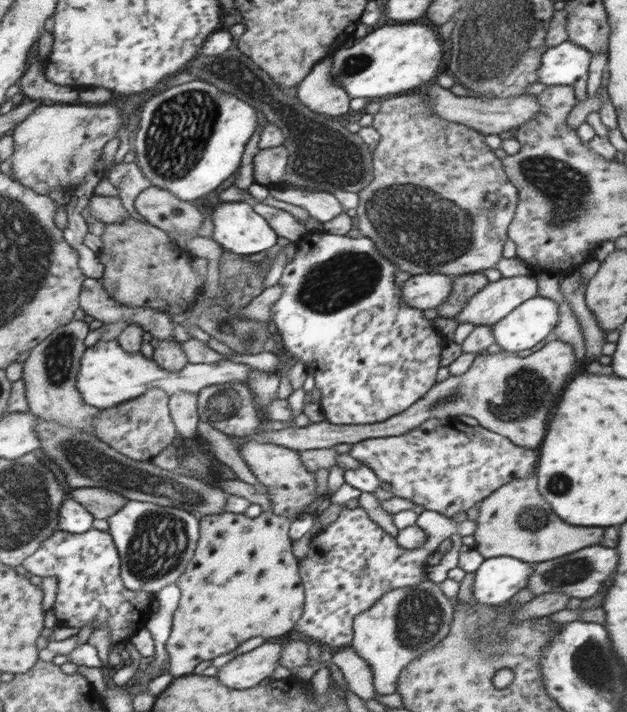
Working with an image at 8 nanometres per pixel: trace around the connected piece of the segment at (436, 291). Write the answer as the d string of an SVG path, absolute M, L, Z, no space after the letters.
M423 273L411 275L401 283L401 300L419 310L437 308L451 291L451 276Z

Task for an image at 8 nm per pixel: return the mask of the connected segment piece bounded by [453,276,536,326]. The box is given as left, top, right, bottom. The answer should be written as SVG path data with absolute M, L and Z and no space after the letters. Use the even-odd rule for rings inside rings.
M533 276L501 277L488 282L473 294L454 316L455 322L469 322L474 326L493 325L528 298L536 296L536 282Z

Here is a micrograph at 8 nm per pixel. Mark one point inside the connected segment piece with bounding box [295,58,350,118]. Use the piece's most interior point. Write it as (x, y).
(318, 92)

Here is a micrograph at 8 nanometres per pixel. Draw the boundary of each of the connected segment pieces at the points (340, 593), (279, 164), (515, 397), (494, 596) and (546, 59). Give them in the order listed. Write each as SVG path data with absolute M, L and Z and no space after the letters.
M359 505L353 509L343 506L335 521L317 532L309 541L309 549L301 558L300 566L301 584L304 587L303 614L297 620L296 627L292 628L299 634L298 636L304 636L305 639L313 641L317 640L331 648L349 647L352 642L352 621L359 612L364 612L367 608L372 607L389 590L414 586L422 582L425 557L435 552L439 543L448 539L451 534L459 534L461 537L469 536L475 529L474 522L467 519L457 524L437 512L427 512L425 543L415 549L405 549L405 547L401 547L401 544L397 544L397 540L387 536L387 533L385 536L377 536L379 528L367 516L368 514Z
M283 145L266 150L260 150L257 153L257 156L254 158L254 176L256 183L263 185L265 188L295 188L286 183L286 179L283 178L283 176L285 176L285 169L287 167L285 164L287 164L287 151L285 151L285 147Z
M550 338L539 350L525 357L519 357L514 353L499 351L495 354L478 354L470 364L467 370L459 374L459 376L449 376L445 380L437 382L428 392L425 392L425 399L416 400L408 410L403 411L400 415L395 415L390 419L383 420L375 424L363 425L333 425L327 421L310 423L305 427L288 426L282 430L269 430L257 434L234 439L238 445L244 445L246 442L262 442L262 444L275 444L283 446L295 452L313 449L329 449L337 444L356 444L361 440L369 438L386 438L385 436L399 436L405 432L412 431L425 423L429 419L441 419L449 417L458 417L465 415L474 418L479 427L489 429L491 432L499 433L505 436L509 441L522 448L536 449L543 442L543 436L547 434L547 422L543 424L543 420L547 420L549 410L555 406L557 396L563 388L563 384L567 382L567 374L573 370L573 360L577 365L575 355L569 344L561 342L556 338Z
M511 557L484 559L474 570L473 598L485 606L499 606L525 588L531 571L531 564Z
M571 42L547 49L537 67L537 80L545 85L573 85L576 102L585 99L589 52Z

